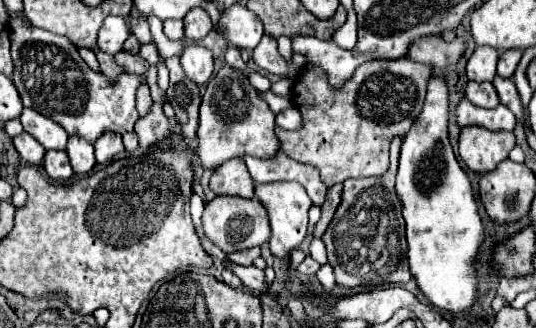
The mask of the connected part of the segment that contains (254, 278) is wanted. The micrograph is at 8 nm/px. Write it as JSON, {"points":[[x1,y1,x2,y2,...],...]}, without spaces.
{"points":[[225,259,225,261,223,261,223,267,225,267,227,271,231,271,231,273,235,273,235,275,243,281,243,285,245,285,247,289,251,289,253,293,263,293,263,291,265,291,265,285,263,285,265,275,263,275,263,271,257,269,255,265,243,267,243,265,235,265,235,263,231,263,229,259]]}

